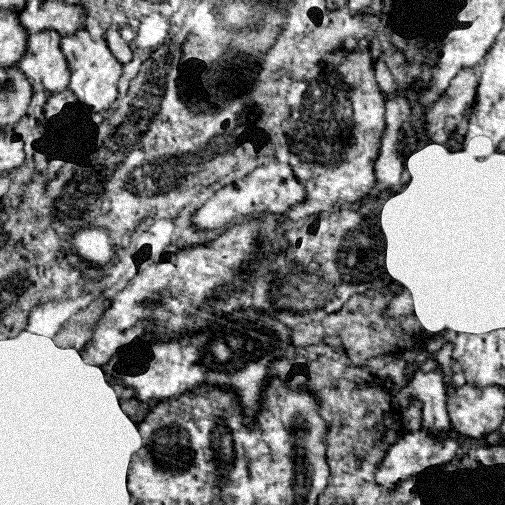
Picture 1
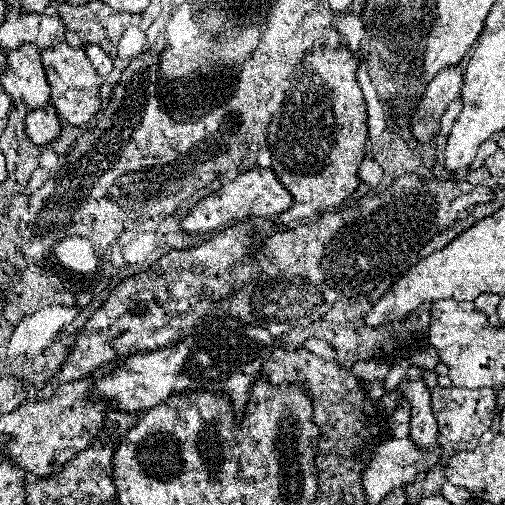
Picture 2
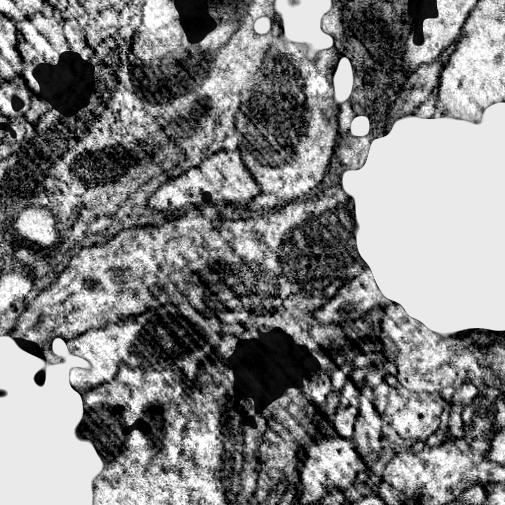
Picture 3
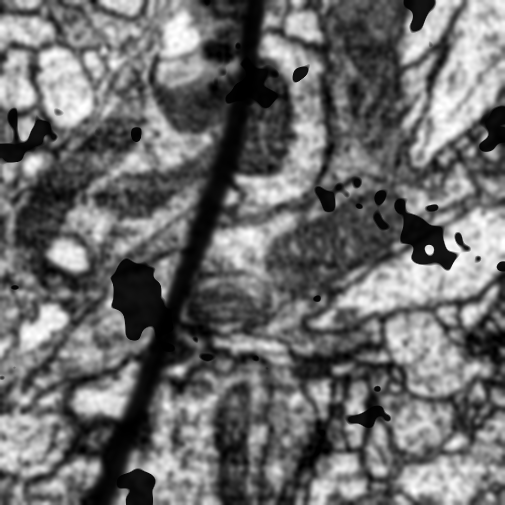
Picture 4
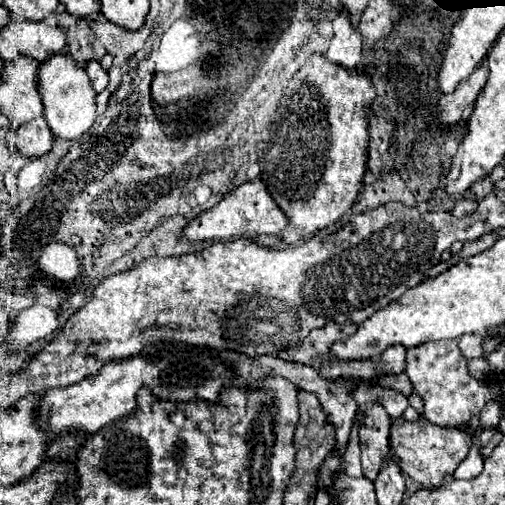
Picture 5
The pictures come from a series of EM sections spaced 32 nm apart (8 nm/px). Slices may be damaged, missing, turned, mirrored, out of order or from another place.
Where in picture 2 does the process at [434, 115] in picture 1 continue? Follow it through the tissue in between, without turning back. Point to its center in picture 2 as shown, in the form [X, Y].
[446, 88]

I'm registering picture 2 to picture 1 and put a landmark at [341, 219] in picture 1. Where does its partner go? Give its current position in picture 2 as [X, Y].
[325, 224]

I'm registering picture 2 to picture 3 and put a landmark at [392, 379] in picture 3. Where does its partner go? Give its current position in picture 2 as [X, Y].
[443, 378]

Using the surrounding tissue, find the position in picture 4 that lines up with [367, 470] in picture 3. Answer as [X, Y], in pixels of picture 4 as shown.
[380, 479]

